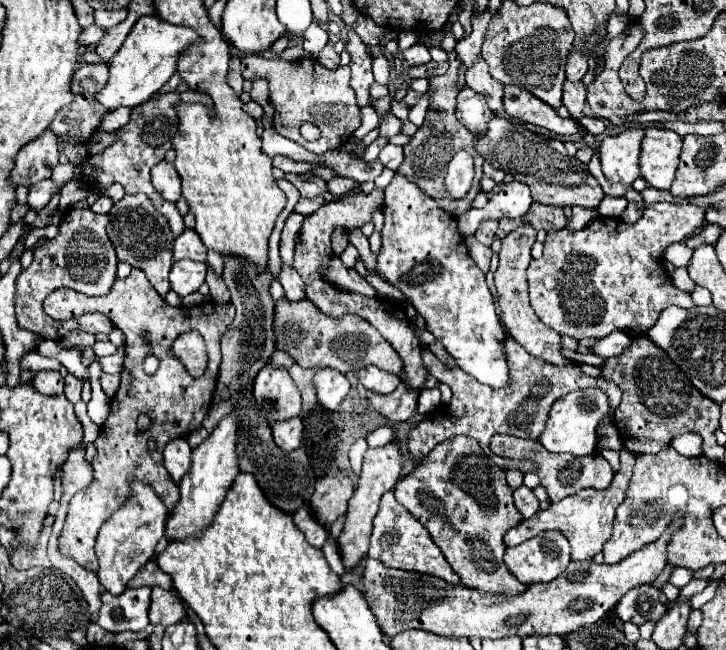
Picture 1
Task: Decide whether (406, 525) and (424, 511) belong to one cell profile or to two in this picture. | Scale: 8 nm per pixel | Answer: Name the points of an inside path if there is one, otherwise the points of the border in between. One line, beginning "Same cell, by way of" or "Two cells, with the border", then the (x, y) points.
Two cells, with the border (393, 491), (396, 500), (426, 528), (430, 533), (431, 539), (434, 540), (434, 544), (442, 550), (442, 554), (449, 562)

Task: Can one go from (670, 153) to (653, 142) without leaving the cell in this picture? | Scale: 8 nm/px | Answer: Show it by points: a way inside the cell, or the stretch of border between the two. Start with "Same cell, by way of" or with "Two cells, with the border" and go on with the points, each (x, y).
Same cell, by way of (662, 148)

